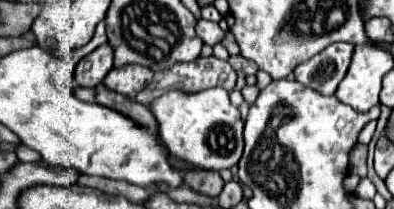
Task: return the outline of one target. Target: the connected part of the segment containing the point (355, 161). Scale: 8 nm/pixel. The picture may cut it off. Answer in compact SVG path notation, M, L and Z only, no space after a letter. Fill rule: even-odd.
M357 144L353 150L351 150L351 158L349 158L349 170L359 174L361 178L367 176L367 146L365 144Z

